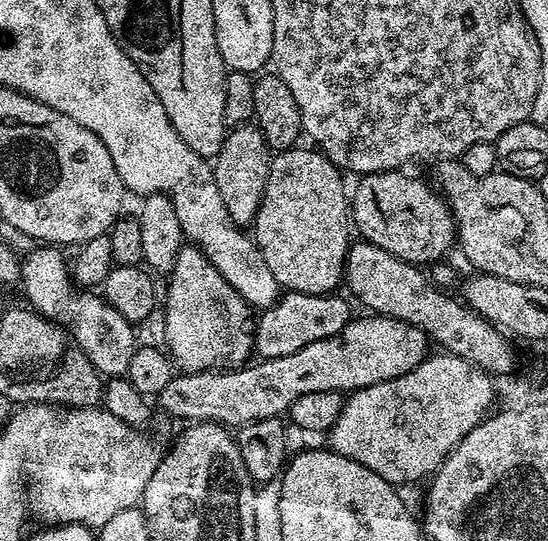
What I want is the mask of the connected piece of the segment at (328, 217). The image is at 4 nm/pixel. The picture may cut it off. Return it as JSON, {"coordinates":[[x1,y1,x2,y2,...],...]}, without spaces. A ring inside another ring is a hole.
{"coordinates":[[303,147,283,149,275,152,273,156,271,156,268,183,262,196,262,206,258,208,258,214,252,226,252,236,255,243,258,244,258,249,264,255,264,263,268,263,272,275,276,279,276,283,283,290,292,293,307,293,308,295,320,295,321,293,330,295,337,290,334,289,337,285,341,286,343,284,344,274,346,272,346,252,349,251,352,244,352,236,350,237,350,233,352,235,352,229,348,224,348,187,346,191,346,185,342,182,342,177,344,178,343,170,333,165,333,163,326,158,325,153,314,147,309,147,310,149,302,148]]}

